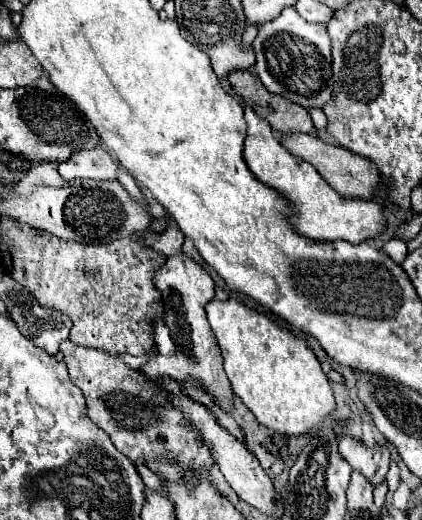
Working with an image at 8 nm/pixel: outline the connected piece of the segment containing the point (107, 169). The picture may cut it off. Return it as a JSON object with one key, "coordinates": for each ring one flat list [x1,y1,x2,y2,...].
{"coordinates":[[96,147,92,151,78,151,66,163,58,163,58,173,66,179,116,179,118,163,102,149]]}

